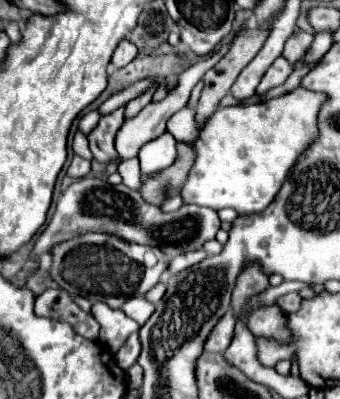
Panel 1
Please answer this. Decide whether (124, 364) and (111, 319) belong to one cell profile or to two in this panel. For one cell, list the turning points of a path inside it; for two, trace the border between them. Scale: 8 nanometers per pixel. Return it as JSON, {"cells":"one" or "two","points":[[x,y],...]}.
{"cells":"two","points":[[114,355],[117,354],[119,349],[125,344],[126,340],[129,338],[130,335],[134,333],[139,333]]}

